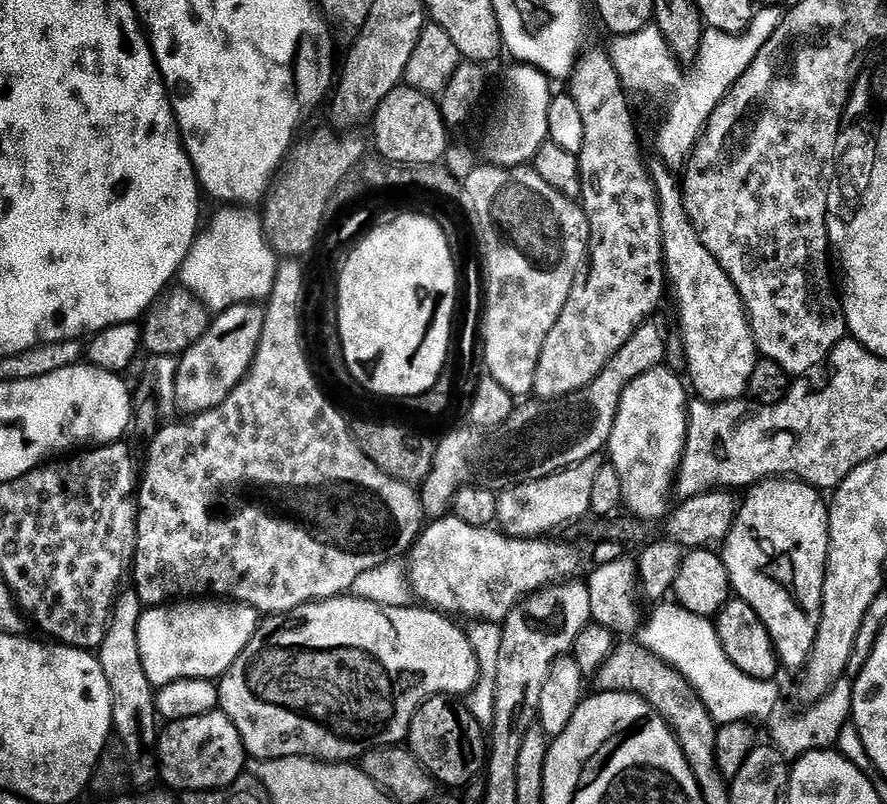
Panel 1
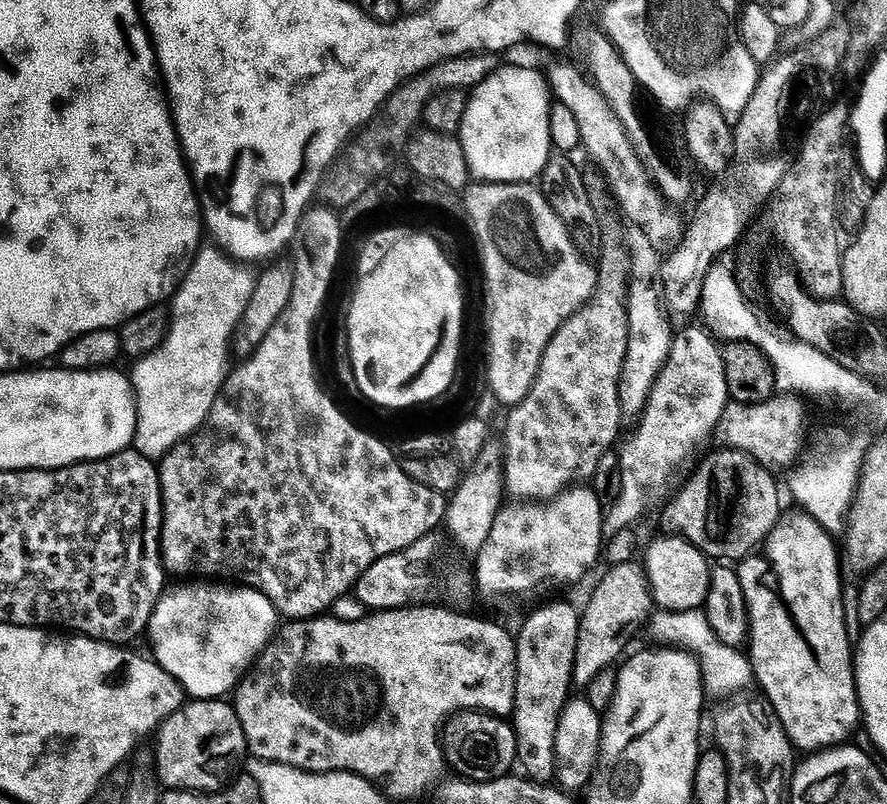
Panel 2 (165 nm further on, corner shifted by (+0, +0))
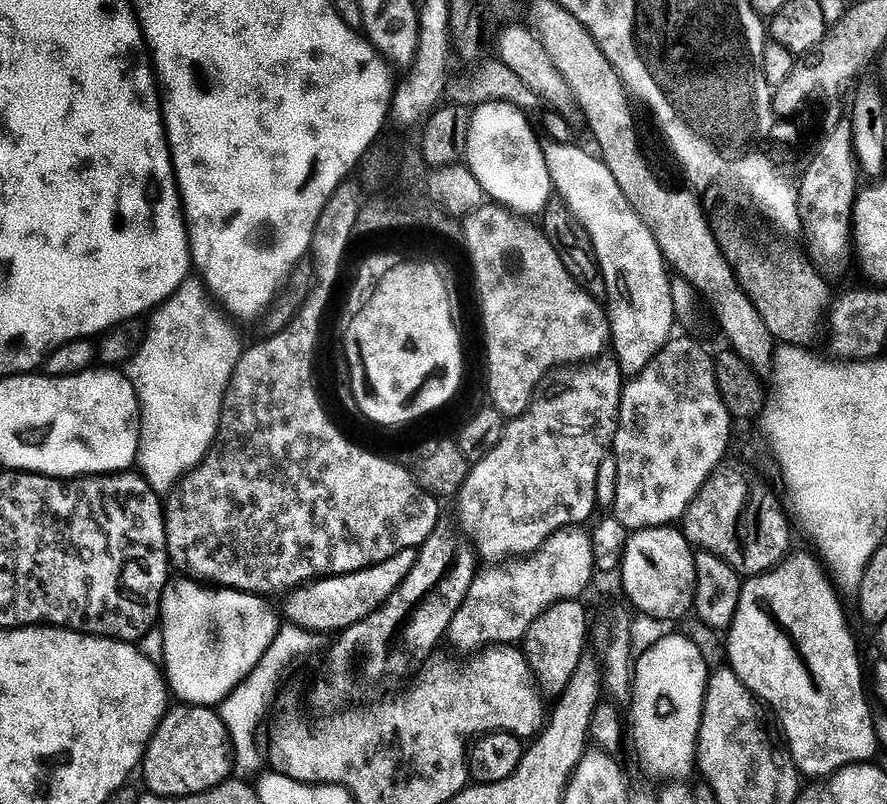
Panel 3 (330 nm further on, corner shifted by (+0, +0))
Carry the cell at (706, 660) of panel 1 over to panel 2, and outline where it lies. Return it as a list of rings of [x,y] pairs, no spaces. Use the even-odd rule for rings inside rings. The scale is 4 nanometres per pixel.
[[[660,610],[651,617],[651,628],[653,638],[660,643],[657,645],[671,646],[673,649],[683,650],[695,656],[697,663],[700,664],[705,693],[709,697],[732,696],[743,688],[753,687],[754,673],[751,659],[748,659],[741,651],[723,644],[718,634],[714,634],[708,617],[703,611],[665,612]]]

